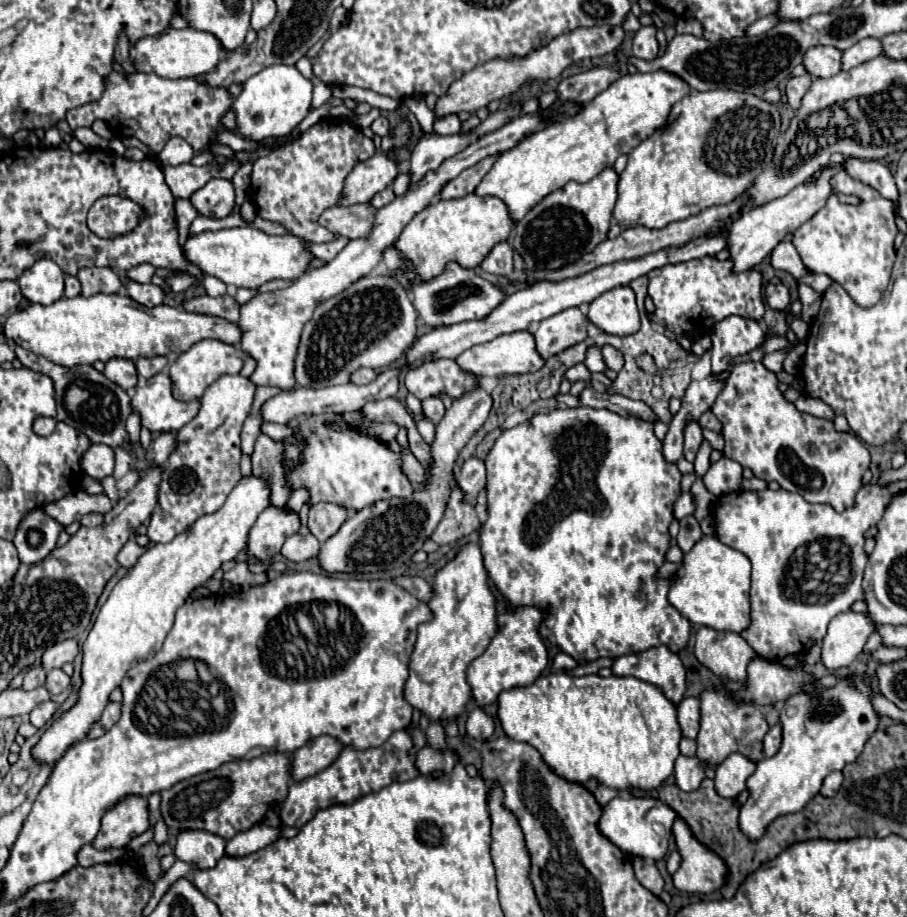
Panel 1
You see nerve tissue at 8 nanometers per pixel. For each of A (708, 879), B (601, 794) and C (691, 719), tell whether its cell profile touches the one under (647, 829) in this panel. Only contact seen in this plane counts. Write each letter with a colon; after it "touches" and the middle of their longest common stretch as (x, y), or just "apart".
A: touches (672, 828)
B: touches (611, 799)
C: apart

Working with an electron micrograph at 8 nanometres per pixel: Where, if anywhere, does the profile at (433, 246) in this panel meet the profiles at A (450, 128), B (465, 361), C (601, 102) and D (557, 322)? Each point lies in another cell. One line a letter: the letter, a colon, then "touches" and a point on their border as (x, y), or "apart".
A: apart
B: apart
C: touches (501, 200)
D: apart

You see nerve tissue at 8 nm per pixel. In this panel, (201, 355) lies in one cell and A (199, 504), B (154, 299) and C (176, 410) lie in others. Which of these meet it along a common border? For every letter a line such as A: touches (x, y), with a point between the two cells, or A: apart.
A: touches (216, 380)
B: apart
C: touches (173, 394)

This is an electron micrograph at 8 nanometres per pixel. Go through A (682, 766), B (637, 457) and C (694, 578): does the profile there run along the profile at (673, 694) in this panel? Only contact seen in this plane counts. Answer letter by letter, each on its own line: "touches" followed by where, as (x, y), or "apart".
A: apart
B: touches (647, 650)
C: apart

